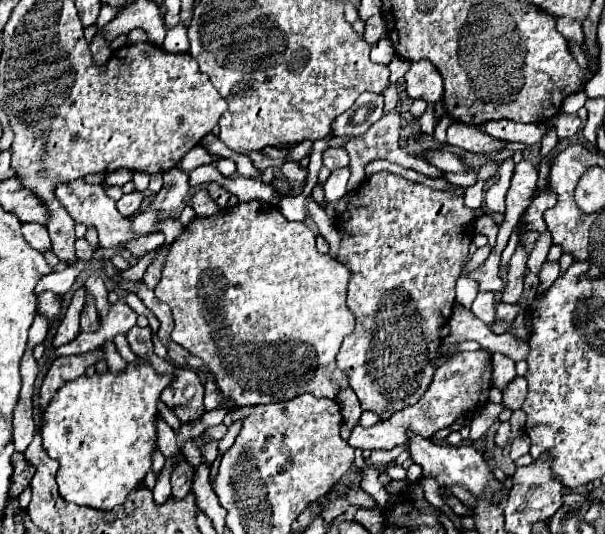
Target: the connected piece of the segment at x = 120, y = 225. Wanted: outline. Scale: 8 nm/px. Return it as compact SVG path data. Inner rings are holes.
M72 180L68 184L60 184L54 194L60 200L60 204L68 210L68 214L72 216L72 220L76 224L92 226L92 228L98 230L100 246L108 246L108 248L124 246L134 256L142 256L142 254L146 254L146 252L164 244L164 234L162 232L154 232L154 234L134 234L134 232L130 232L130 220L124 218L116 210L116 202L106 196L106 192L100 184L88 184L86 180Z

